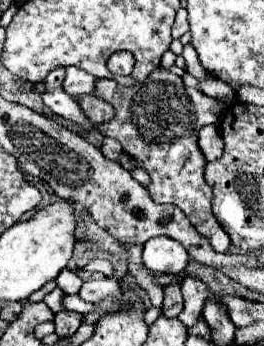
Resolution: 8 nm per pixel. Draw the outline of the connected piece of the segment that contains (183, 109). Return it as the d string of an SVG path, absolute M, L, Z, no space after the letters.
M163 67L133 87L123 87L111 79L99 79L93 95L111 103L115 109L115 117L109 123L99 125L99 133L117 139L125 153L143 163L143 169L151 177L151 185L147 187L151 199L155 203L177 205L191 225L209 239L213 251L225 253L231 243L229 235L211 213L211 187L203 177L207 161L197 145L197 137L201 127L221 119L227 105L199 93L197 89L185 87L181 77Z

